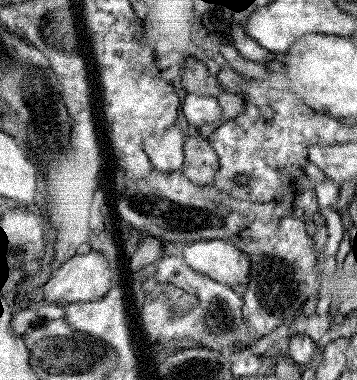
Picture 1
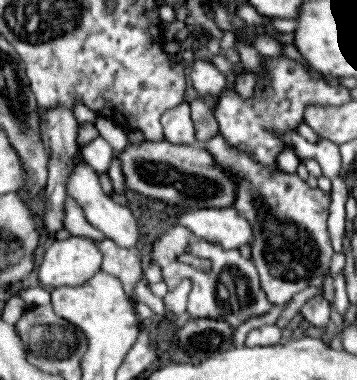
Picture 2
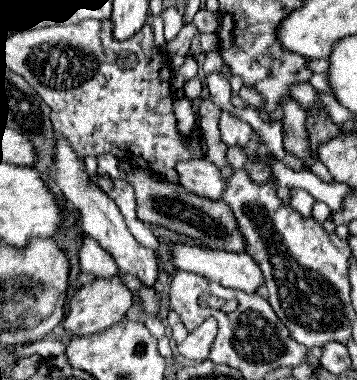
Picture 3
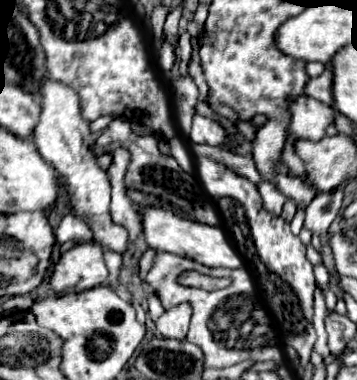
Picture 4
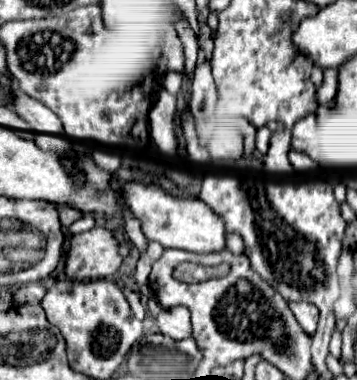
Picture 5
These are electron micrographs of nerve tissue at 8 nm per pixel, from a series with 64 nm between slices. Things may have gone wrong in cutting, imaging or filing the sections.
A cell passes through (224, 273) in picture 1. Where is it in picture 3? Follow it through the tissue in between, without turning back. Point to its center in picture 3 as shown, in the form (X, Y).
(232, 271)

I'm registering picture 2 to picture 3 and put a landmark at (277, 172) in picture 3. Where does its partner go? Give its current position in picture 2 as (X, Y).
(256, 124)

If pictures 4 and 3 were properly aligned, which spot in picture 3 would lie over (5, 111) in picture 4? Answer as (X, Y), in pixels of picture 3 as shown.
(17, 151)

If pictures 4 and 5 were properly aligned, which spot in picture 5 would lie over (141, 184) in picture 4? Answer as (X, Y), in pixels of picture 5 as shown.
(136, 169)

